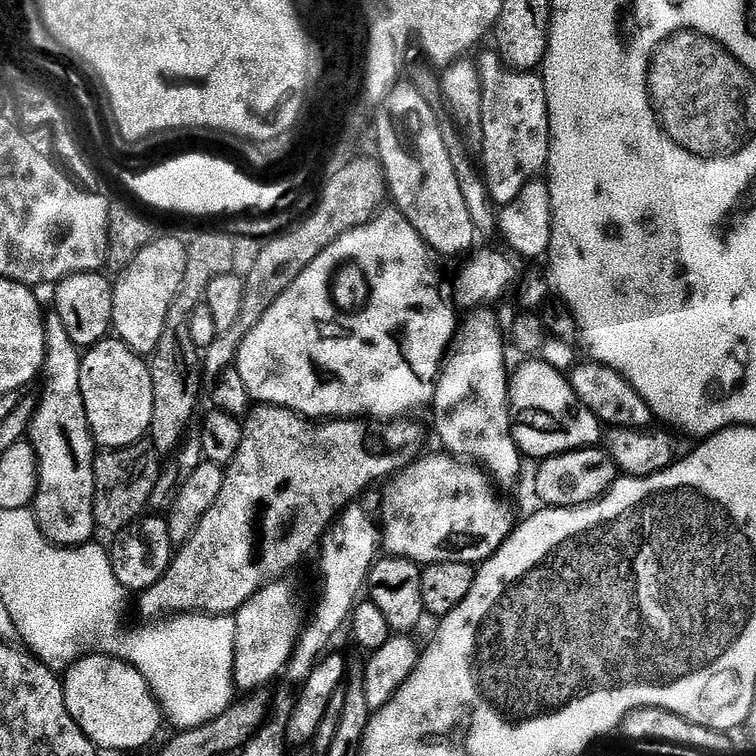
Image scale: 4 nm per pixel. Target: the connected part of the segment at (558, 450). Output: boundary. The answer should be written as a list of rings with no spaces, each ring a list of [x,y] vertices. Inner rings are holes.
[[[528,358],[520,369],[513,371],[508,385],[508,403],[514,413],[512,436],[516,447],[525,457],[536,456],[537,461],[557,456],[575,448],[593,447],[601,439],[600,420],[574,394],[572,381],[552,364],[540,358]]]

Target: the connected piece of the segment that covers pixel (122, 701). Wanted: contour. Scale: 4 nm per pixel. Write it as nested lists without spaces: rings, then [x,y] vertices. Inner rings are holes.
[[[115,655],[88,656],[77,659],[76,663],[67,669],[63,677],[64,701],[78,726],[90,738],[97,749],[109,748],[112,752],[124,752],[127,748],[140,748],[154,739],[160,732],[160,720],[162,724],[162,713],[160,705],[156,703],[146,678],[123,658]]]

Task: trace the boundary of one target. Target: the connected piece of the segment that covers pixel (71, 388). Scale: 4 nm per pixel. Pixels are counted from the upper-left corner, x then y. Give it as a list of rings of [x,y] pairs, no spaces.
[[[52,314],[47,317],[44,332],[46,334],[46,376],[48,386],[44,397],[39,397],[36,406],[36,417],[32,420],[30,443],[40,459],[40,488],[36,491],[34,511],[36,521],[48,543],[65,548],[78,548],[87,544],[97,535],[98,529],[94,518],[94,462],[96,461],[97,445],[92,439],[92,431],[86,418],[86,406],[80,393],[80,357],[81,349],[66,334],[66,326],[62,326],[62,318]]]

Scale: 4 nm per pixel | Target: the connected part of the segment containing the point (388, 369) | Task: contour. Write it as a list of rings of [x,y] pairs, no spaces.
[[[398,210],[381,211],[367,224],[357,228],[349,228],[330,246],[298,274],[294,283],[285,290],[282,295],[262,314],[262,318],[246,334],[246,338],[236,351],[234,361],[235,370],[241,375],[245,383],[245,390],[253,401],[260,404],[276,404],[280,408],[289,408],[292,412],[298,412],[309,418],[360,418],[365,412],[368,416],[381,416],[384,422],[393,418],[404,418],[415,410],[419,404],[431,405],[434,395],[434,385],[442,371],[442,361],[446,356],[446,349],[452,341],[458,327],[458,316],[450,307],[449,301],[444,301],[444,296],[432,285],[432,268],[428,265],[429,247],[414,230],[414,226]]]

